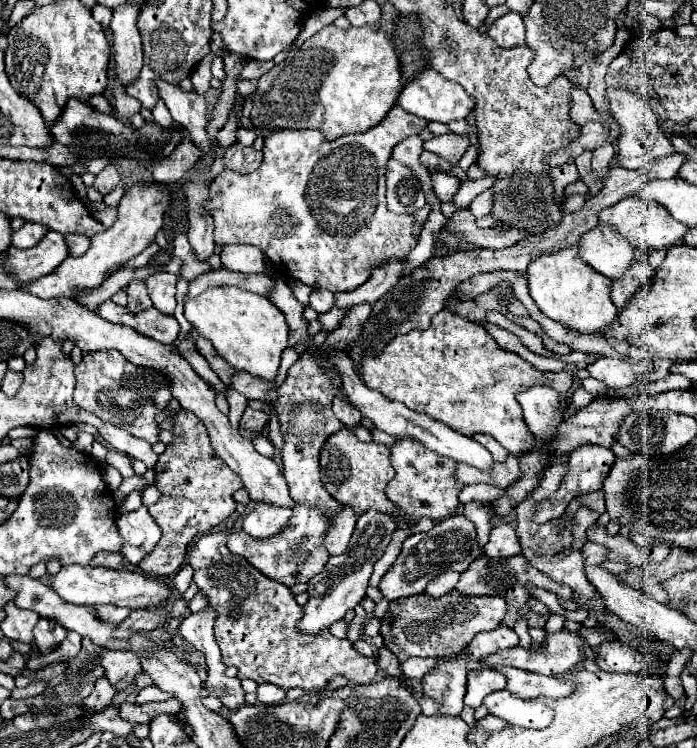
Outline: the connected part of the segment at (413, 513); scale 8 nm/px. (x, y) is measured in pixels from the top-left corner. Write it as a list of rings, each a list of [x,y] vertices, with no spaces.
[[[405,438],[397,440],[397,444],[391,448],[391,464],[395,468],[395,478],[387,484],[385,492],[387,498],[395,502],[407,518],[421,520],[423,516],[427,516],[431,520],[443,520],[457,510],[457,494],[461,492],[463,484],[453,478],[455,460],[443,458],[427,450],[423,444]]]

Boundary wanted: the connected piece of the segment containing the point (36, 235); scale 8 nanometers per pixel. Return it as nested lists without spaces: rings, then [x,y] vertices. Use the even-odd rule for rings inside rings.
[[[25,222],[17,232],[13,232],[13,242],[11,244],[25,250],[25,248],[35,246],[47,232],[49,232],[49,228],[43,228],[43,224]]]

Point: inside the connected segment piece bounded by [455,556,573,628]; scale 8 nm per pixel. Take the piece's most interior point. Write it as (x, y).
(507, 578)

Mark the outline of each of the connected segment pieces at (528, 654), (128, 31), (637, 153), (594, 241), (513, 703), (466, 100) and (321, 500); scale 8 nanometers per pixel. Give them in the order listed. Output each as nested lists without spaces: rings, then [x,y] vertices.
[[[555,632],[555,634],[545,634],[545,642],[541,646],[529,646],[527,650],[521,646],[499,650],[487,658],[481,658],[481,662],[487,666],[513,666],[519,670],[537,672],[545,676],[563,676],[571,672],[583,660],[583,654],[585,654],[585,640],[579,634]]]
[[[129,2],[125,6],[119,6],[113,12],[113,20],[111,20],[115,76],[123,88],[135,82],[143,66],[143,50],[141,50],[141,36],[137,30],[137,16],[139,16],[139,6]]]
[[[619,86],[619,88],[607,88],[605,98],[609,102],[609,114],[619,124],[619,138],[617,138],[617,142],[619,142],[617,144],[619,146],[619,152],[617,152],[619,166],[623,166],[627,170],[637,170],[649,160],[665,158],[665,156],[675,152],[671,142],[667,140],[667,136],[661,132],[655,112],[649,108],[649,102],[641,94],[635,94],[631,90]]]
[[[597,224],[579,240],[579,256],[603,276],[619,278],[635,260],[635,248],[609,224]]]
[[[507,690],[491,692],[489,696],[485,696],[483,704],[487,706],[491,716],[499,716],[511,724],[527,728],[543,728],[551,722],[551,708],[535,700],[515,698]]]
[[[425,68],[423,72],[419,72],[415,76],[415,80],[405,84],[403,92],[397,98],[397,104],[403,106],[403,110],[407,110],[415,116],[421,116],[425,120],[435,120],[435,122],[449,124],[453,120],[465,120],[469,116],[469,112],[475,108],[475,98],[467,96],[467,92],[459,84],[447,80],[437,70]]]
[[[301,356],[299,362],[291,366],[285,382],[279,386],[279,396],[275,398],[273,408],[277,412],[285,442],[281,448],[283,474],[291,488],[291,496],[299,500],[299,504],[293,510],[291,524],[271,540],[251,540],[251,536],[243,534],[241,530],[233,530],[229,534],[227,546],[233,554],[243,556],[267,578],[285,586],[309,582],[329,560],[329,552],[323,548],[323,532],[327,532],[327,516],[323,516],[323,512],[335,512],[335,508],[341,508],[341,504],[321,488],[319,450],[333,432],[343,428],[343,422],[331,410],[335,388],[339,384],[339,374],[335,370],[323,372],[323,368],[315,368],[315,360],[311,360],[311,356]]]

